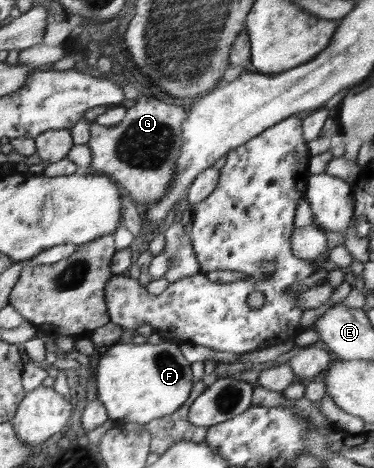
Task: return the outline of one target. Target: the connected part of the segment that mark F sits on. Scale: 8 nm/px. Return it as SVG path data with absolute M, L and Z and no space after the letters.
M174 341L158 345L148 342L113 344L92 372L97 398L106 408L107 416L114 422L145 424L174 413L188 399L192 385L196 385L192 381L190 362L180 351L181 347Z

